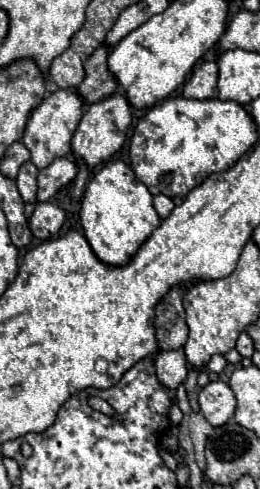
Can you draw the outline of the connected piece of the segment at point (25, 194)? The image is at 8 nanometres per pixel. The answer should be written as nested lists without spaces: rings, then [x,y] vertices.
[[[30,161],[22,163],[16,177],[16,187],[26,203],[36,203],[36,175],[38,175],[38,169]]]

